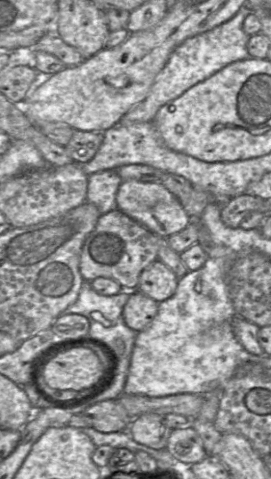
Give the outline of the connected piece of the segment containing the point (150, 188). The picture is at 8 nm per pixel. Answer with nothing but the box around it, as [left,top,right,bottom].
[116,181,191,239]

